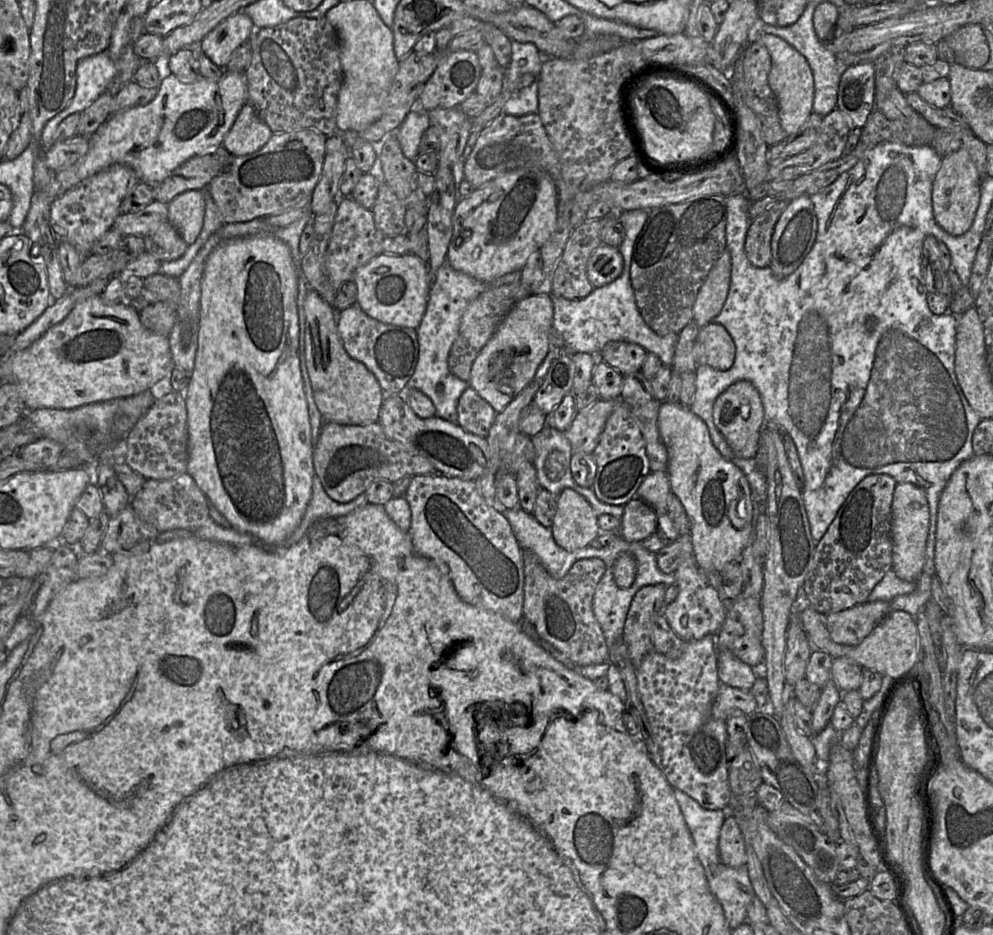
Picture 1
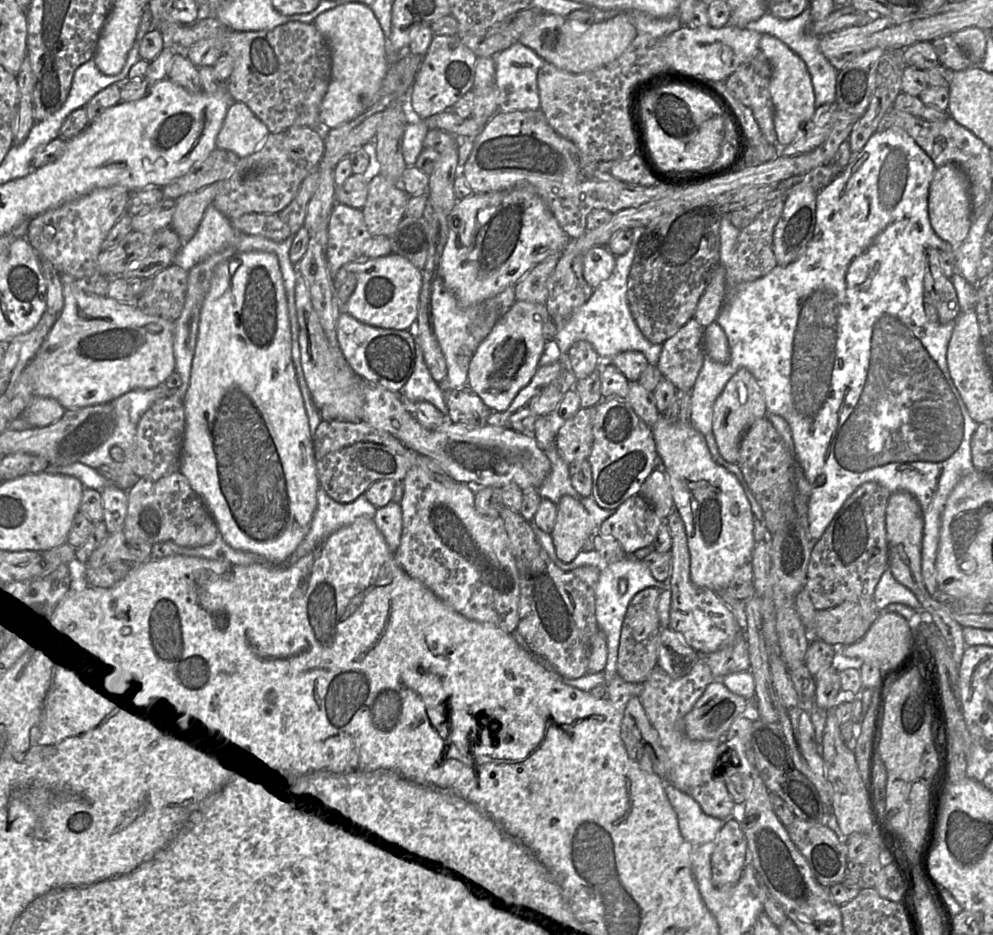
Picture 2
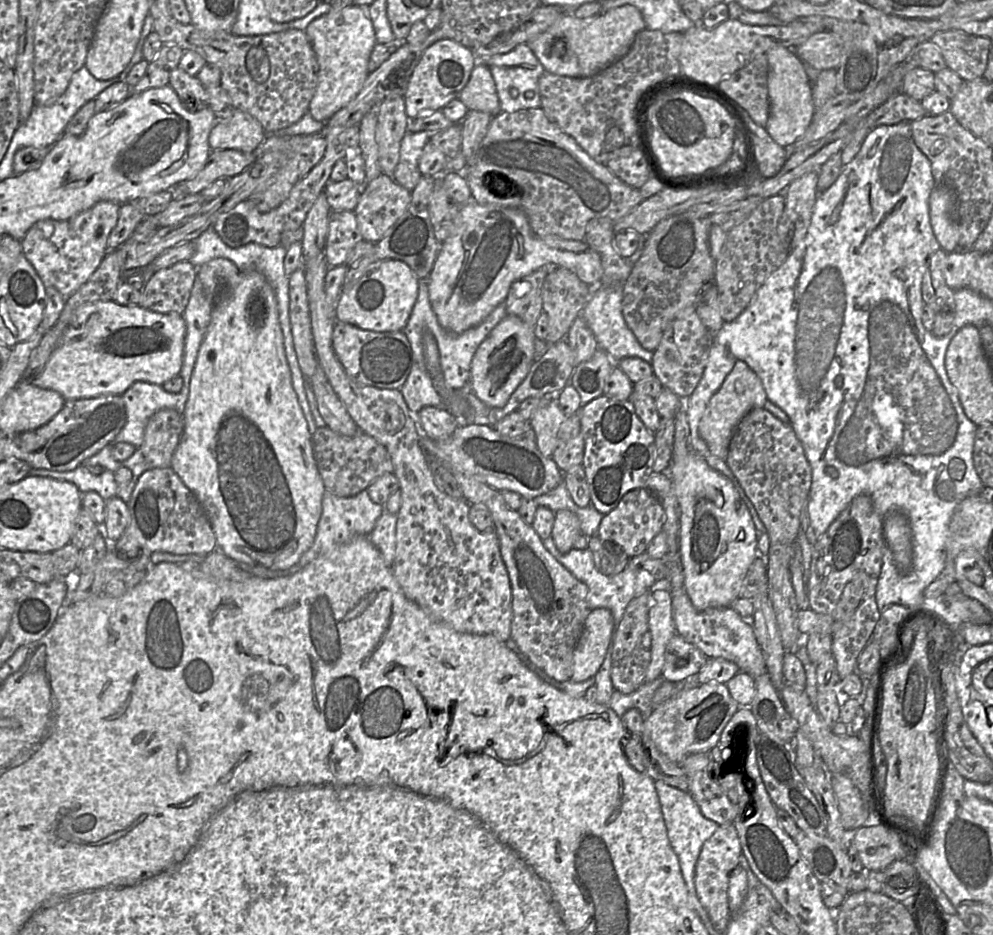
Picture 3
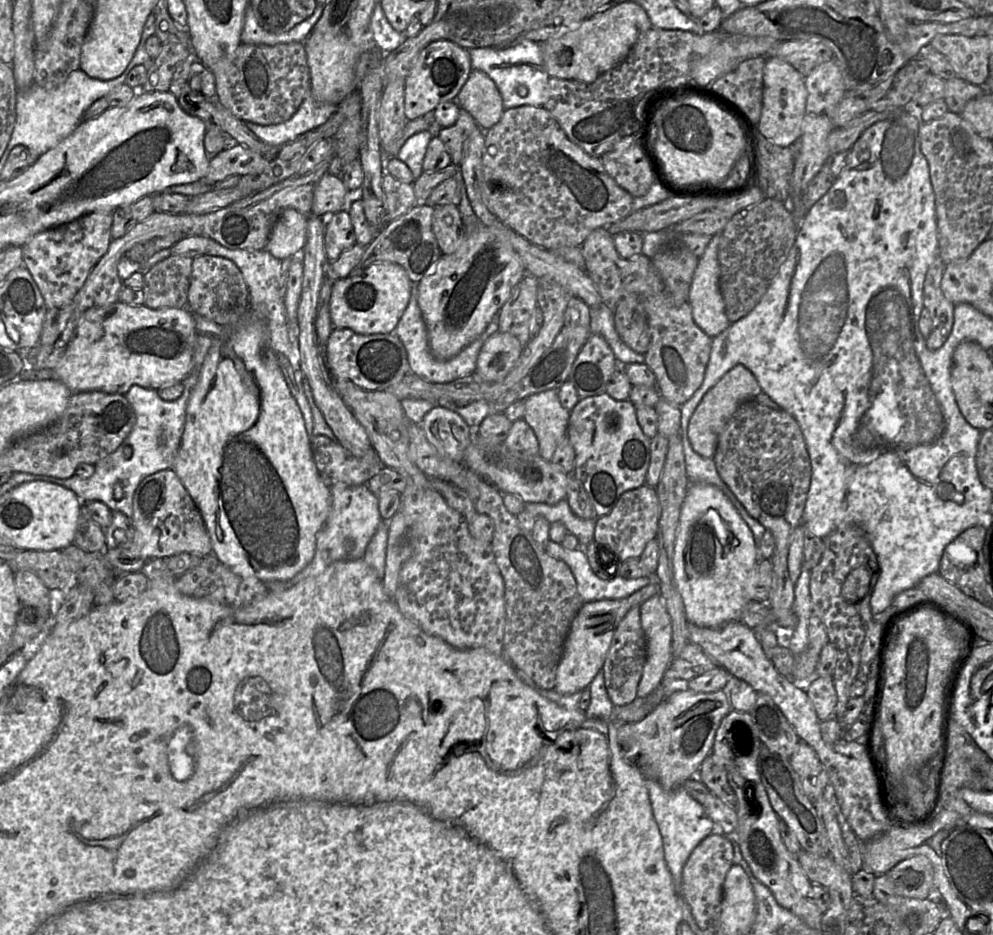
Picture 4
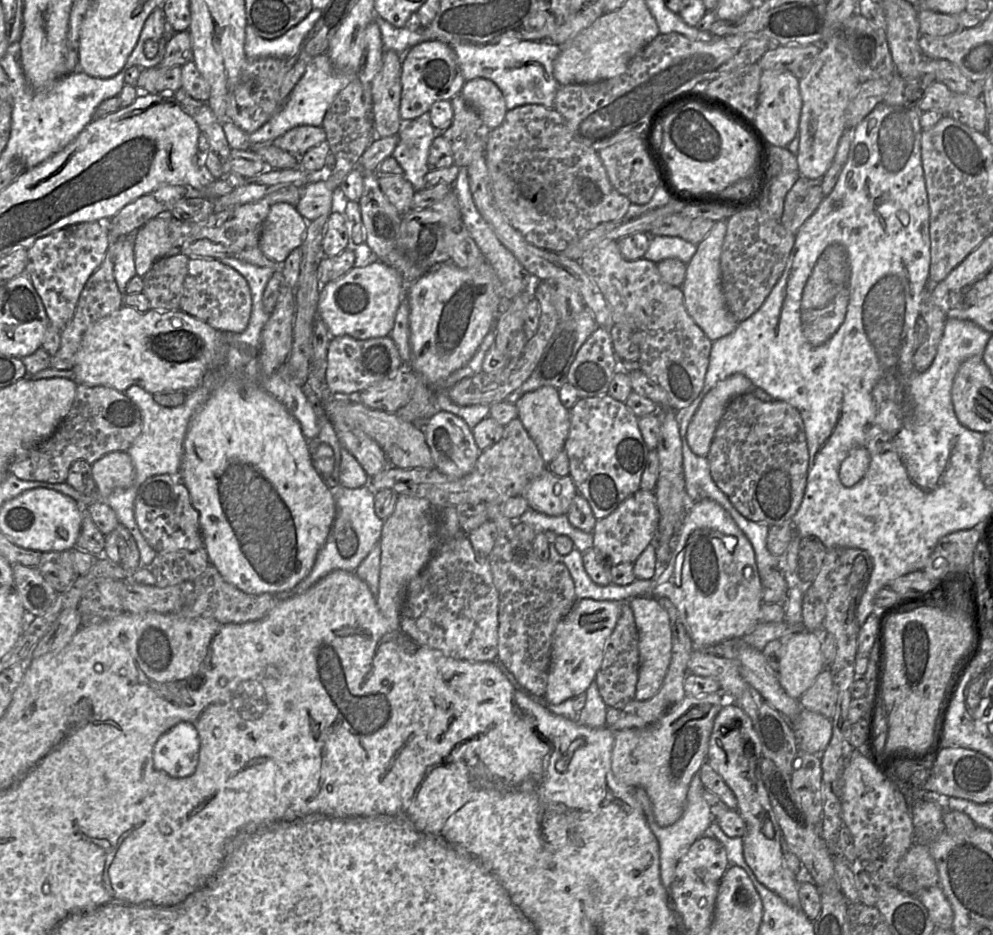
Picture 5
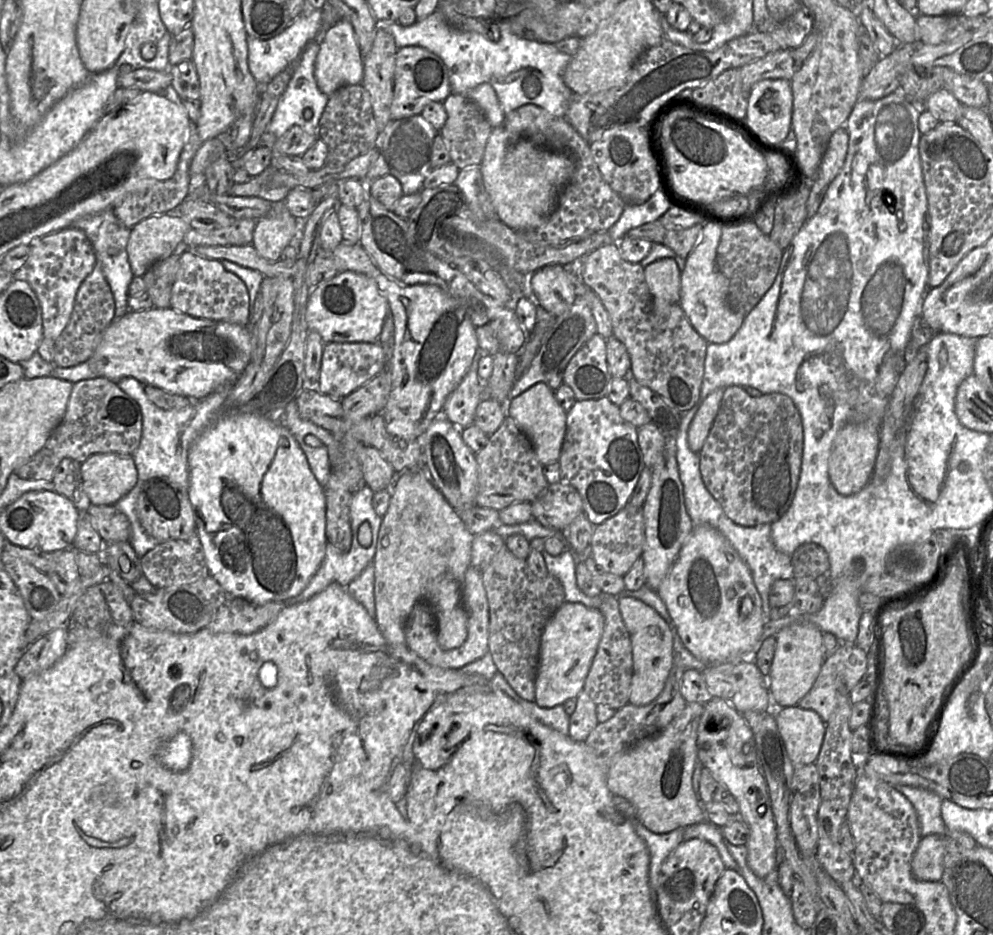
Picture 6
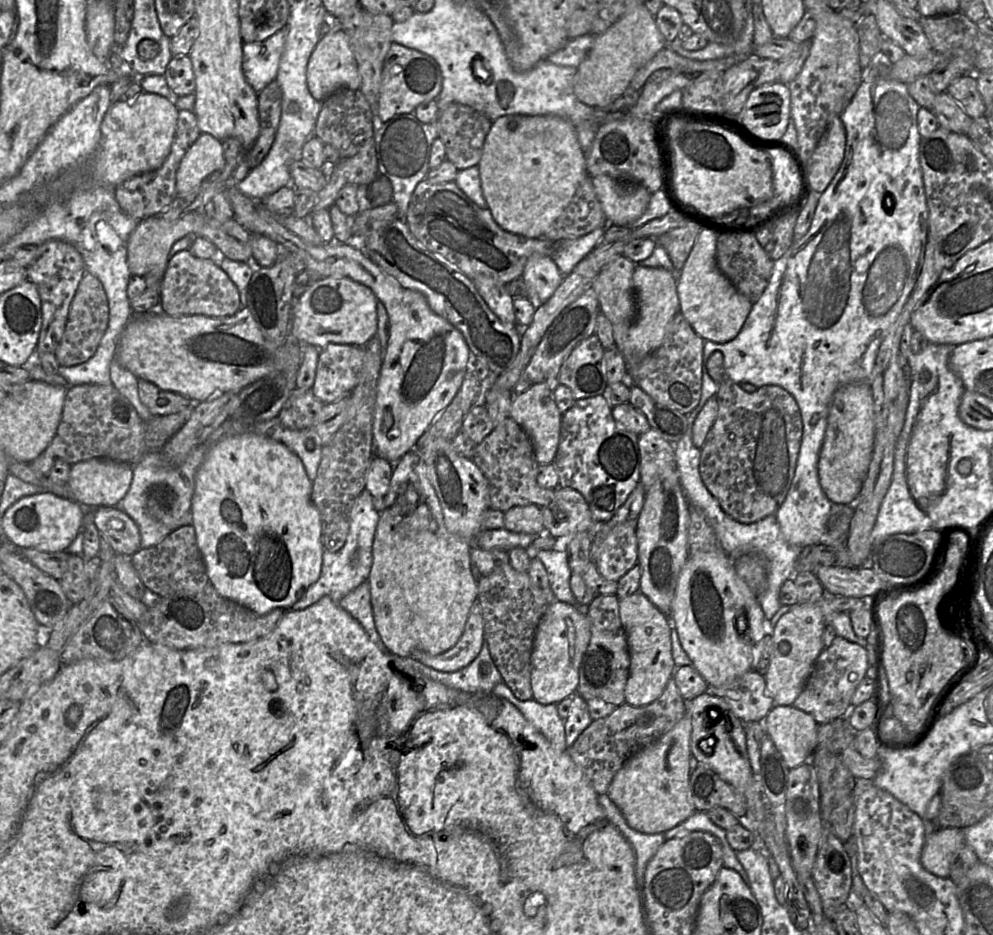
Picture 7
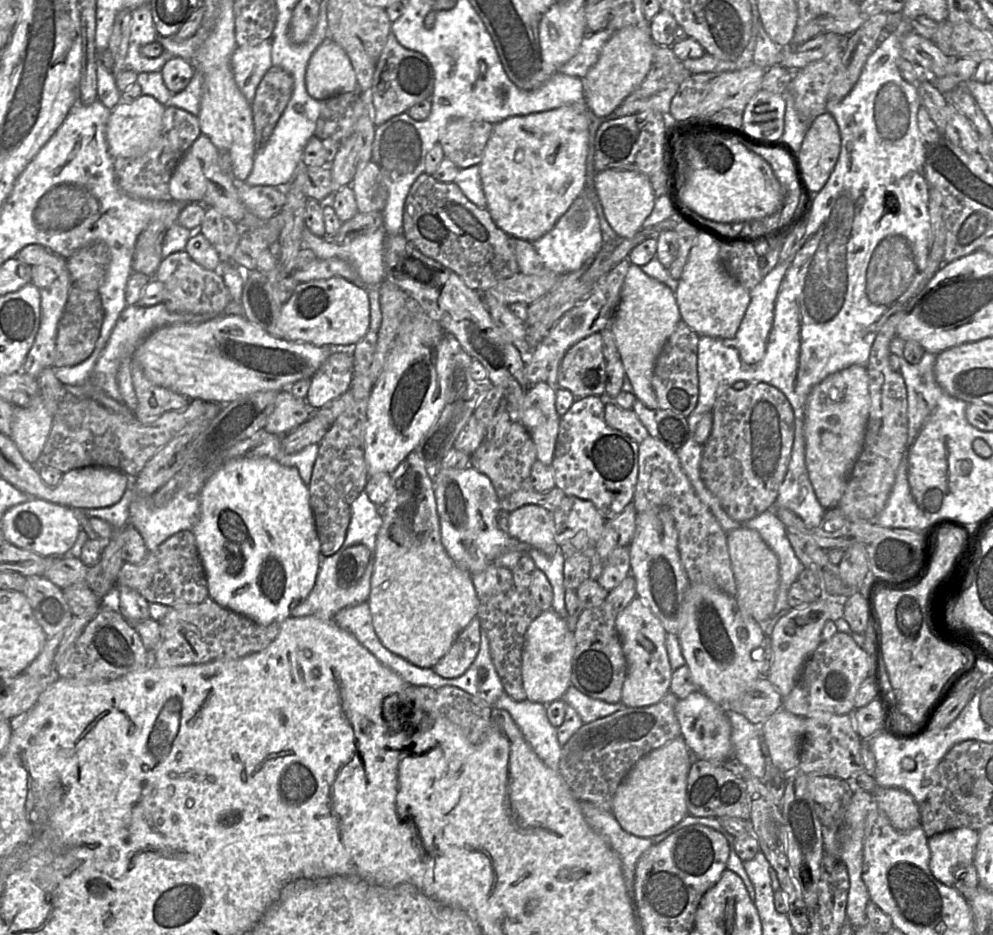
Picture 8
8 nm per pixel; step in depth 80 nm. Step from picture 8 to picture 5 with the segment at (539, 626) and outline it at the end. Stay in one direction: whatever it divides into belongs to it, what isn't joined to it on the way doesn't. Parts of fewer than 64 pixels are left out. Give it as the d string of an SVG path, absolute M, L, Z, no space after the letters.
M579 599L558 623L553 633L548 684L544 695L550 704L561 704L586 693L595 681L603 660L606 641L617 624L622 604L623 601Z

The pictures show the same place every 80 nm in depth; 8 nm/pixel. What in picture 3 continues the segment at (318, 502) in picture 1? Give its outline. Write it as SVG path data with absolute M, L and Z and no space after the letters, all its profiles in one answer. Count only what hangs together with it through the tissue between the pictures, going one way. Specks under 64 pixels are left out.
M367 489L351 497L339 497L326 490L323 494L322 513L318 522L314 543L301 557L299 564L292 568L298 571L335 547L350 542L356 536L369 536L374 529L376 521L382 515L383 509L382 505L371 500Z

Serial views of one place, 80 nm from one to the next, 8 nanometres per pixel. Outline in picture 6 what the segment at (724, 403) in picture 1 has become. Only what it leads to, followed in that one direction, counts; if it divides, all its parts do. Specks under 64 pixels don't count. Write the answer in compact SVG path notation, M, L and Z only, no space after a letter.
M724 388L710 393L702 402L688 429L690 448L699 454L718 414Z

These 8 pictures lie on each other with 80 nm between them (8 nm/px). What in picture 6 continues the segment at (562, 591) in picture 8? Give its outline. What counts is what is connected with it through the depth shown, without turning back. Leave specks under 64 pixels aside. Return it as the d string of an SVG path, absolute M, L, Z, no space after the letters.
M566 548L559 555L552 555L542 551L549 575L557 578L564 587L565 601L577 602L590 608L598 609L601 603L600 595L588 597L577 586L576 566L578 558L572 550Z

